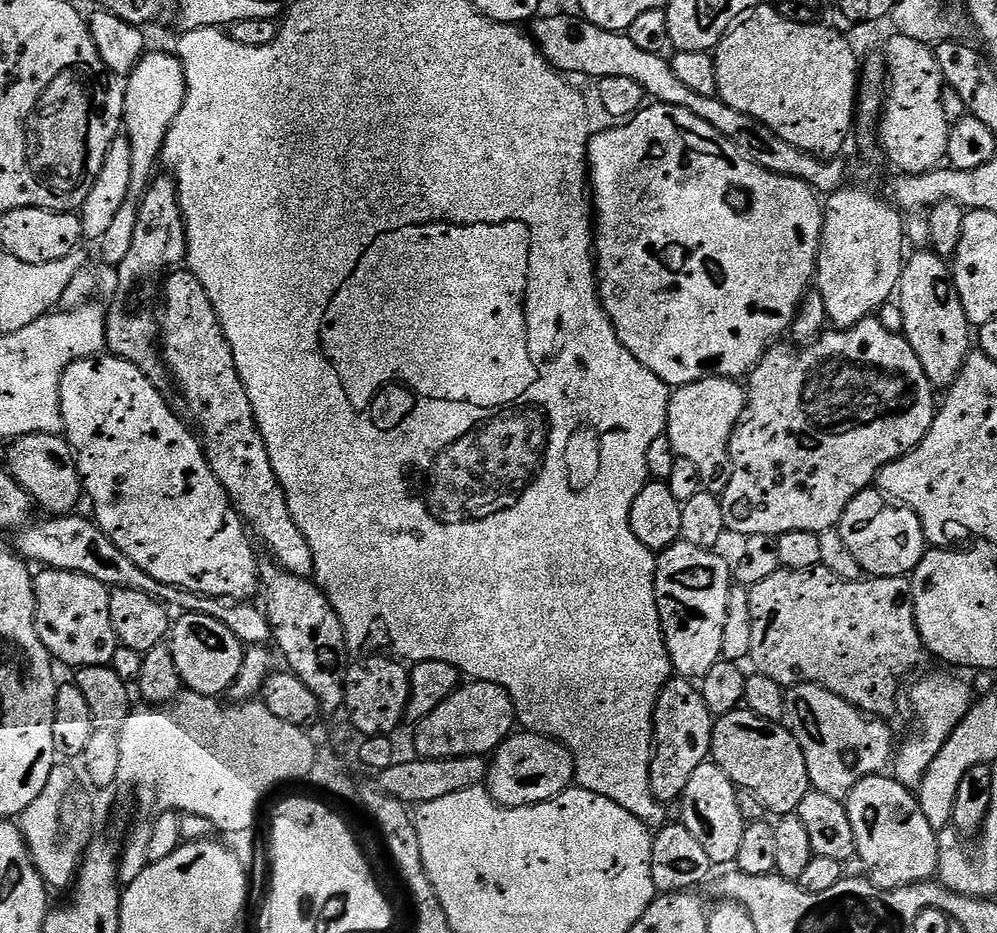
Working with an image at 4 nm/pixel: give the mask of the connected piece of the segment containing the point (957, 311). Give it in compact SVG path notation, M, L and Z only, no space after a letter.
M931 250L916 252L913 256L911 253L900 273L898 303L904 323L902 335L910 342L914 354L918 354L918 362L922 362L922 370L926 370L929 384L936 390L947 389L956 381L956 375L960 373L970 351L970 325L952 281L949 261Z

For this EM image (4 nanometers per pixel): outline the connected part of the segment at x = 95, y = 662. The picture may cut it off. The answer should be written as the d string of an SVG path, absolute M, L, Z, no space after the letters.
M57 568L37 571L36 629L53 661L69 664L72 670L86 666L111 665L118 646L114 622L110 618L108 585L81 572L63 572Z

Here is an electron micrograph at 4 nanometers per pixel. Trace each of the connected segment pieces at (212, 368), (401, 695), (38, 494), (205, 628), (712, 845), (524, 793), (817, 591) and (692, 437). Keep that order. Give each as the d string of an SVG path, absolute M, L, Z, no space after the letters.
M191 270L173 271L163 284L164 317L161 315L158 320L162 355L171 379L180 383L189 414L196 419L195 427L202 437L204 456L213 474L241 517L260 531L265 546L272 551L269 552L271 559L277 560L290 574L311 577L314 554L310 542L306 542L306 534L298 530L298 522L294 522L290 514L286 494L278 482L278 474L274 474L266 442L258 430L250 394L246 394L246 386L236 369L230 342L210 302L210 294L206 294L202 282Z
M373 654L357 661L349 667L344 683L347 719L360 731L361 737L392 736L395 728L405 723L404 711L410 698L409 669L399 659L384 654Z
M26 434L11 441L6 467L15 480L28 491L37 505L45 508L48 514L68 514L82 500L82 485L76 454L63 435Z
M184 612L181 620L171 625L170 647L174 654L174 666L178 666L181 685L187 691L203 696L223 697L242 670L245 645L222 622L201 612Z
M706 762L694 770L690 783L682 797L682 822L694 838L698 838L702 850L710 854L713 865L735 865L738 850L742 847L742 834L744 833L745 820L742 810L738 810L738 789L736 783L715 762Z
M520 730L491 753L486 787L488 793L502 806L517 808L552 800L573 787L575 779L576 763L572 749L564 747L551 736Z
M823 566L810 569L781 567L763 582L751 585L750 618L754 622L750 664L782 686L814 683L841 696L872 718L889 718L896 712L900 679L908 676L926 657L915 620L912 582L908 576L846 580Z
M706 376L683 384L669 395L666 435L677 456L690 458L690 462L698 466L698 474L702 474L707 491L722 494L726 490L726 473L730 468L728 447L732 430L740 421L745 399L745 385L726 376Z

